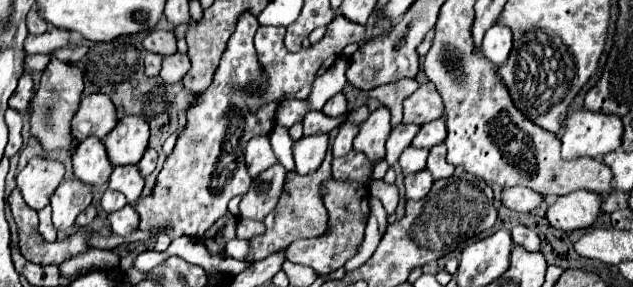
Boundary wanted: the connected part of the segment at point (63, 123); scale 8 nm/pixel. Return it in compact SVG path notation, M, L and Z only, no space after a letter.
M55 56L51 58L51 62L47 64L47 68L41 74L41 82L39 82L39 90L35 92L31 104L29 104L29 124L31 124L31 136L35 136L43 150L67 150L69 154L73 154L73 150L77 150L77 142L73 138L71 132L71 120L73 114L77 112L77 106L81 102L81 94L83 94L83 70L77 64L71 62L63 62L57 60Z

